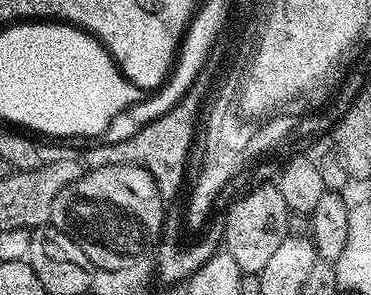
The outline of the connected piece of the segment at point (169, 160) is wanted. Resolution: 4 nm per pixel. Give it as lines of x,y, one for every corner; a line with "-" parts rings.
194,86
189,97
180,99
163,116
159,116
155,120
151,120
151,124
139,128
139,132
135,132
135,136
127,136
127,140
119,140
118,142
102,141
101,146
91,147
85,154
86,163
84,162
84,165
95,170
104,166
138,166
153,177
162,199
173,200
185,182
185,166
187,170
187,163
190,161
193,150
193,141
199,129
199,122
193,118
193,110
199,110
197,109
197,98
201,98
201,86

